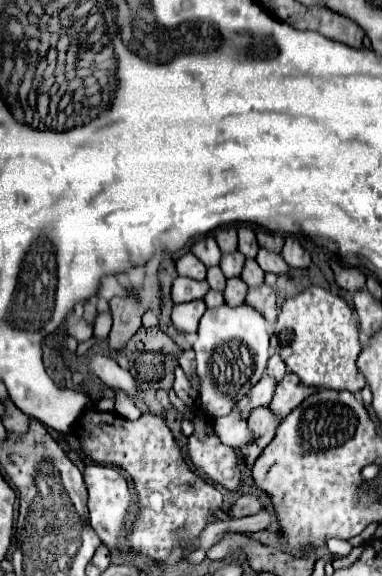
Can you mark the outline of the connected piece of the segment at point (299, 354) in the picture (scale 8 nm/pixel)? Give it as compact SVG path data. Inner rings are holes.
M308 287L296 297L284 301L270 345L304 385L338 391L346 389L352 393L362 391L366 385L364 375L356 367L356 357L362 347L358 341L358 327L352 319L352 309L342 297L332 295L322 287Z

